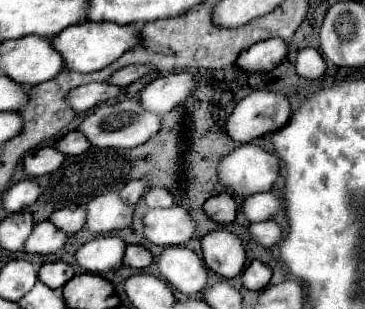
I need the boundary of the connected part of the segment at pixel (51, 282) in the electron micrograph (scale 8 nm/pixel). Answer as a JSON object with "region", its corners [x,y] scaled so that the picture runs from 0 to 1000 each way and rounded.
{"region":[[[173,845],[123,851],[123,858],[107,871],[107,909],[123,916],[129,929],[140,929],[140,935],[173,929],[200,890],[205,890],[200,864],[184,858],[184,851],[173,851]]]}

